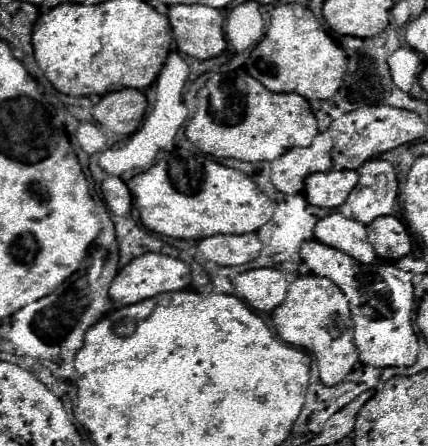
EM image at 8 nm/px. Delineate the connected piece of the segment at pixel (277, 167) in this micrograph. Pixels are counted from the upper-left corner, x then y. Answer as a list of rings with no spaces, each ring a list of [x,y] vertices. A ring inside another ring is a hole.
[[[319,132],[311,146],[289,148],[277,160],[271,162],[271,182],[283,194],[299,194],[305,188],[305,178],[313,172],[325,172],[333,168],[333,138],[329,132]]]

